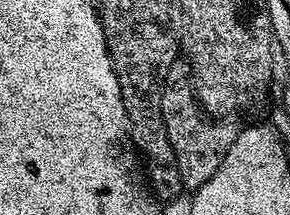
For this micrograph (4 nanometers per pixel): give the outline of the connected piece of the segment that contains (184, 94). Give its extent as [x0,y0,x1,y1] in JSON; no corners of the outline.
[160,56,240,191]

